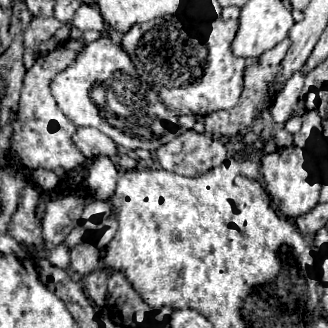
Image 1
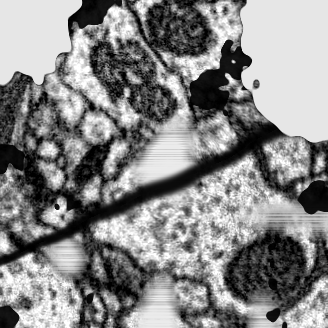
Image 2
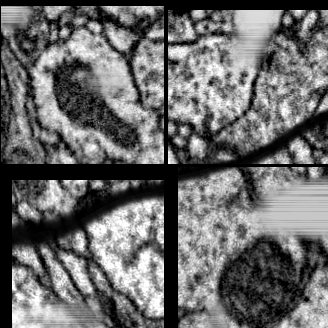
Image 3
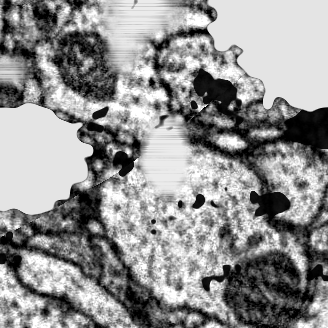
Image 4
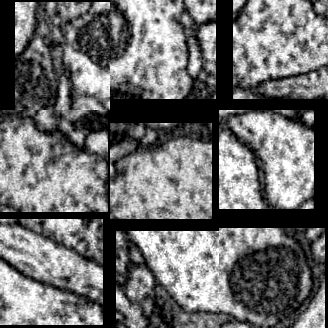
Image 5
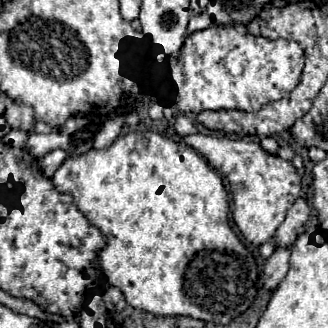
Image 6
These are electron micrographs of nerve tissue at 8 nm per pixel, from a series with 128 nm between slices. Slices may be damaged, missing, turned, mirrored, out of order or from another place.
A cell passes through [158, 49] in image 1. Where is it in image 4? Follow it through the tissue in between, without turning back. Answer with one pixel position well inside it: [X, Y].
[225, 72]

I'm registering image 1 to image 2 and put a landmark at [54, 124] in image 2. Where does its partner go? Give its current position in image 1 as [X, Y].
[41, 133]

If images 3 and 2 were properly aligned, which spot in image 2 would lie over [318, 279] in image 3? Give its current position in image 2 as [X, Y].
[320, 269]

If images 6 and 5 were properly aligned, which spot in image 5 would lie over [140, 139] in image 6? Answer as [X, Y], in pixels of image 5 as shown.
[174, 140]

